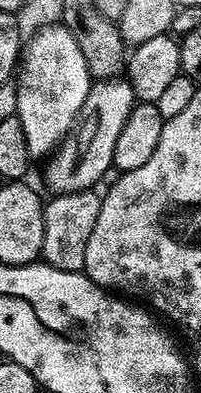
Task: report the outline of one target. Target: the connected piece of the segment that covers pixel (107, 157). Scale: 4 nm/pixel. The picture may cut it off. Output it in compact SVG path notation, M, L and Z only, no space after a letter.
M124 78L99 79L90 86L87 101L83 101L83 109L79 109L73 128L48 156L45 183L53 195L79 193L98 186L96 183L113 167L115 140L134 106L133 90Z

